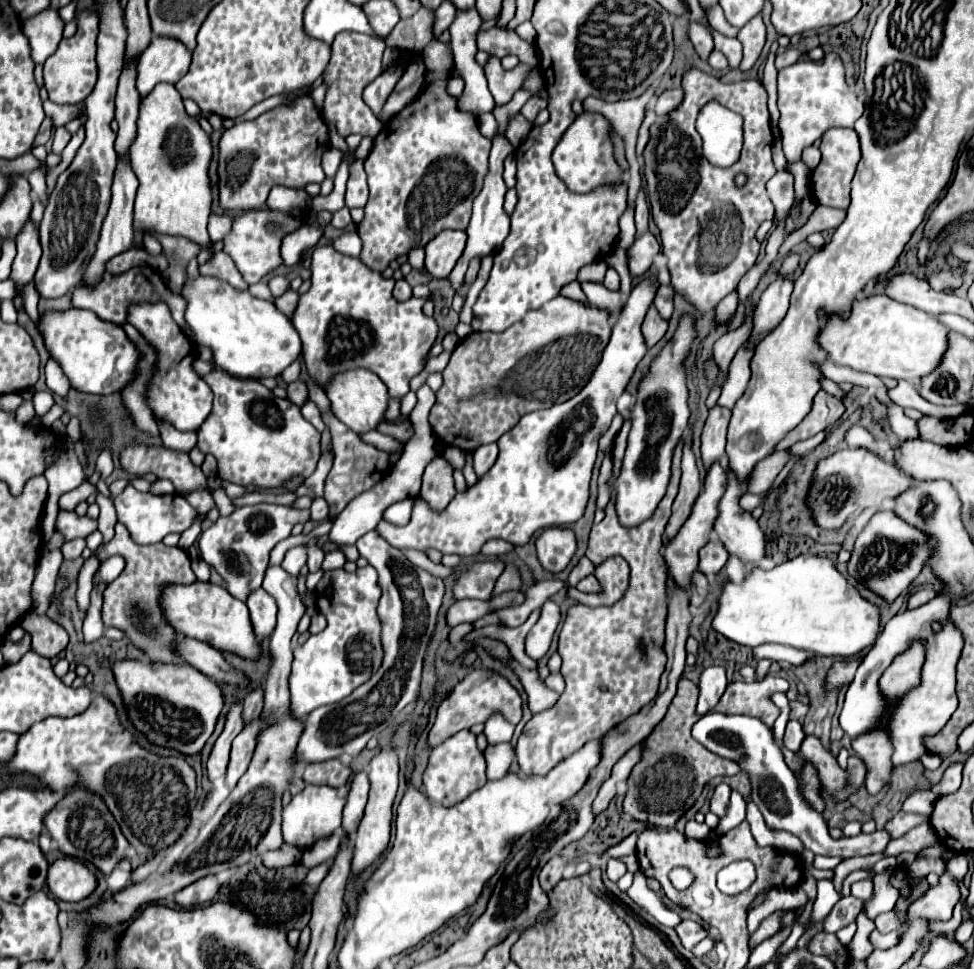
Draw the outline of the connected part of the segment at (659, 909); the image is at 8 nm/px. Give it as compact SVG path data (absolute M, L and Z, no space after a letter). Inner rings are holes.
M635 872L635 874L633 874L633 884L631 884L631 888L627 890L627 896L629 896L641 910L645 910L649 916L653 916L653 918L655 918L659 924L663 924L663 926L671 926L671 928L673 928L673 926L677 926L677 924L681 922L681 918L663 904L661 896L659 896L657 892L653 892L651 888L647 888L647 882L645 882L643 872Z

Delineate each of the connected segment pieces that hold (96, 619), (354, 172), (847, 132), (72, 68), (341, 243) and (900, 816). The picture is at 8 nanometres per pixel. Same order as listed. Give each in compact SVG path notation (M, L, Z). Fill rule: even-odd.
M99 582L91 590L91 604L87 608L87 616L85 616L85 622L83 622L83 636L85 636L87 642L101 638L103 630L105 630L105 624L101 622L101 602L103 602L105 588L107 588L107 584Z
M355 160L349 166L349 180L347 180L347 208L363 208L367 204L367 174L363 170L363 160Z
M831 128L831 130L827 130L821 136L819 150L821 150L821 162L819 162L817 170L811 176L813 194L815 194L819 204L847 210L847 206L849 206L849 192L851 192L851 178L853 178L855 166L857 166L857 162L861 158L857 132L851 130L851 128Z
M95 8L83 10L77 14L77 32L71 38L63 38L53 56L49 56L43 64L45 88L49 92L49 100L55 104L79 104L83 102L95 88L97 82L97 34L99 34L99 14Z
M343 232L339 238L333 240L333 248L345 256L359 256L361 238L355 232Z
M897 812L887 824L885 824L885 830L891 834L891 840L895 840L895 838L901 838L903 834L907 834L909 832L909 828L913 828L913 826L919 826L919 824L923 824L925 822L925 818L923 816L919 816L919 814L907 814L907 812Z

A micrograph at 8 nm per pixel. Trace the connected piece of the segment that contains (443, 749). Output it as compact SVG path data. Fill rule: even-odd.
M461 730L435 746L427 760L427 770L423 772L423 784L427 788L427 796L431 802L439 806L453 806L461 800L465 800L471 792L479 790L487 778L485 778L485 756L475 744L475 734L469 730Z

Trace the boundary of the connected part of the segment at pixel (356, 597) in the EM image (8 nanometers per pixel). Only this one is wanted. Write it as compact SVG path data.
M373 566L357 568L355 572L345 572L343 568L337 570L325 570L323 578L319 580L317 586L325 586L325 590L317 596L317 608L319 612L327 618L327 628L315 636L311 636L303 646L295 648L295 658L289 674L289 692L291 692L291 704L289 704L289 714L295 720L301 720L307 716L311 710L327 704L335 704L343 700L347 694L351 694L357 686L361 686L369 676L381 666L383 650L381 650L381 622L377 618L377 602L381 596L381 588L377 584L377 574Z

